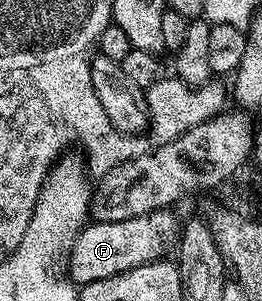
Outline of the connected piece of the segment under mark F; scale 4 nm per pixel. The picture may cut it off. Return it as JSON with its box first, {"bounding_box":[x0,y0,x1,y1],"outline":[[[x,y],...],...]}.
{"bounding_box":[68,208,180,285],"outline":[[[170,208],[149,212],[146,216],[128,218],[124,222],[90,222],[78,233],[74,251],[68,257],[68,272],[75,285],[96,282],[100,278],[112,278],[124,270],[150,264],[159,259],[166,247],[175,243],[180,232],[180,220],[173,216]]]}

